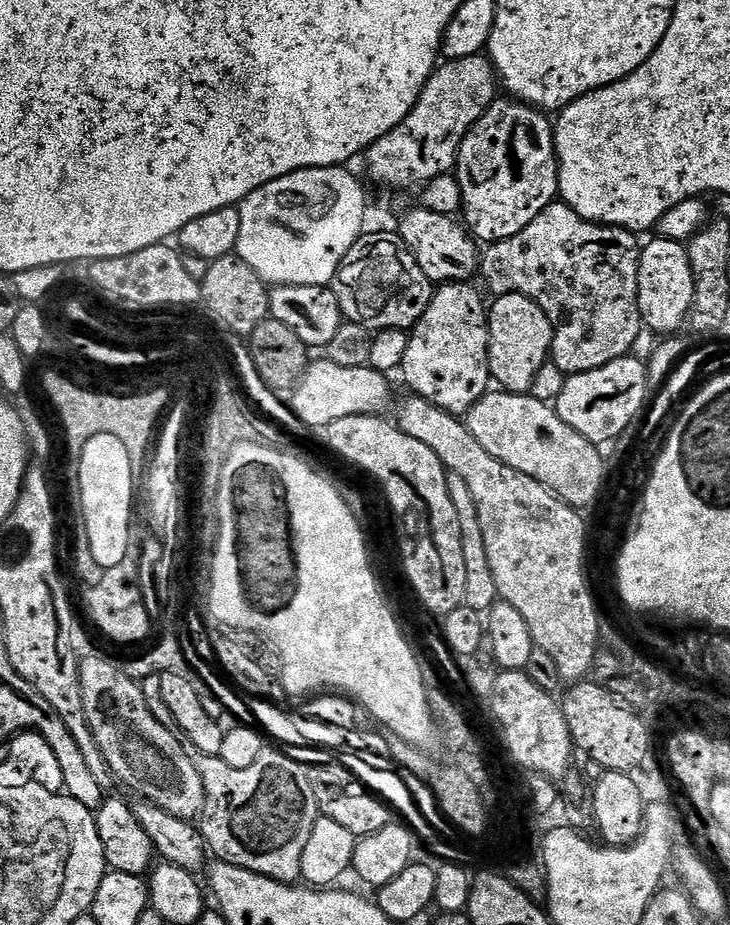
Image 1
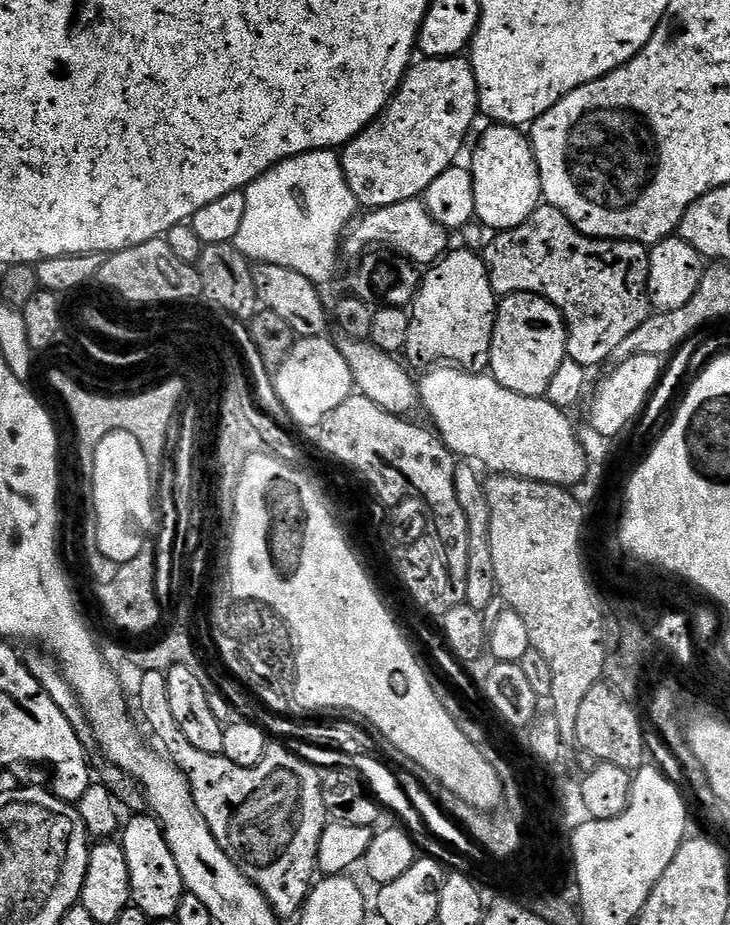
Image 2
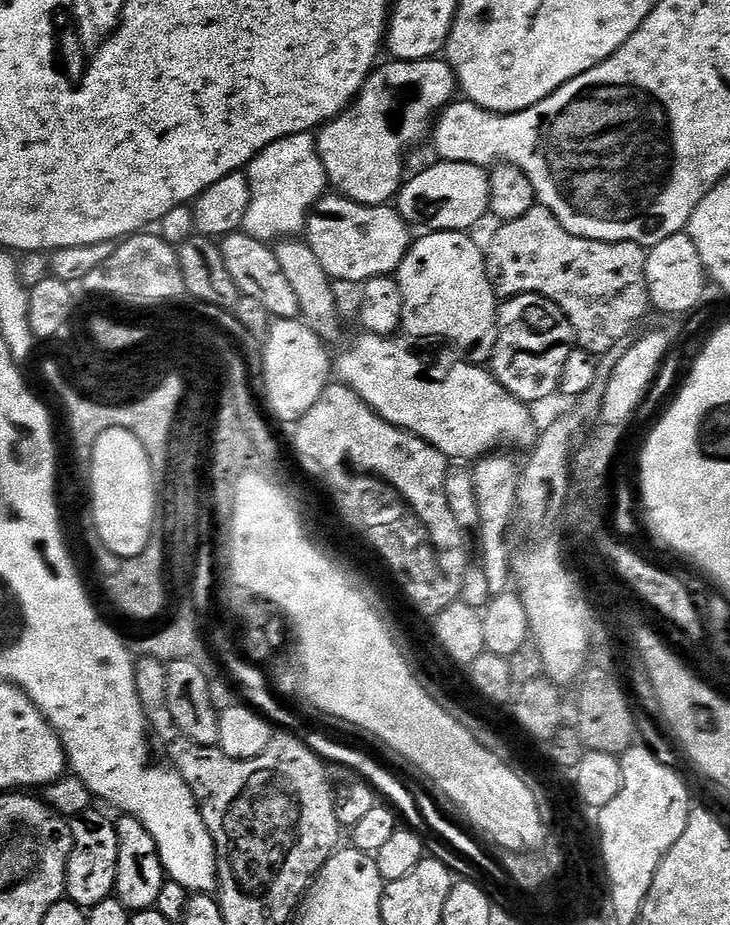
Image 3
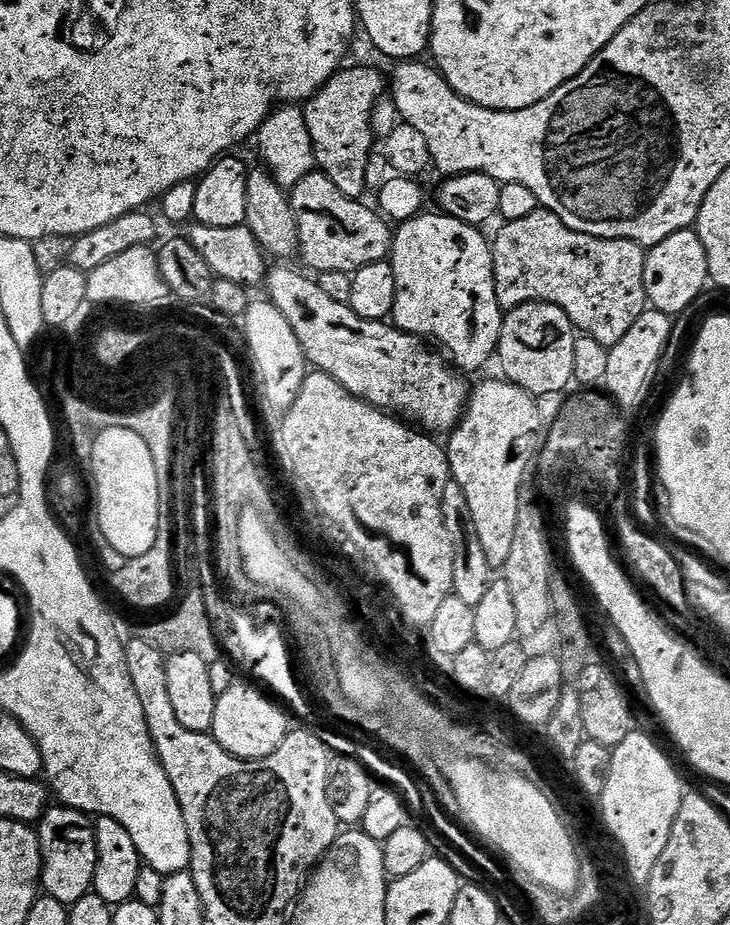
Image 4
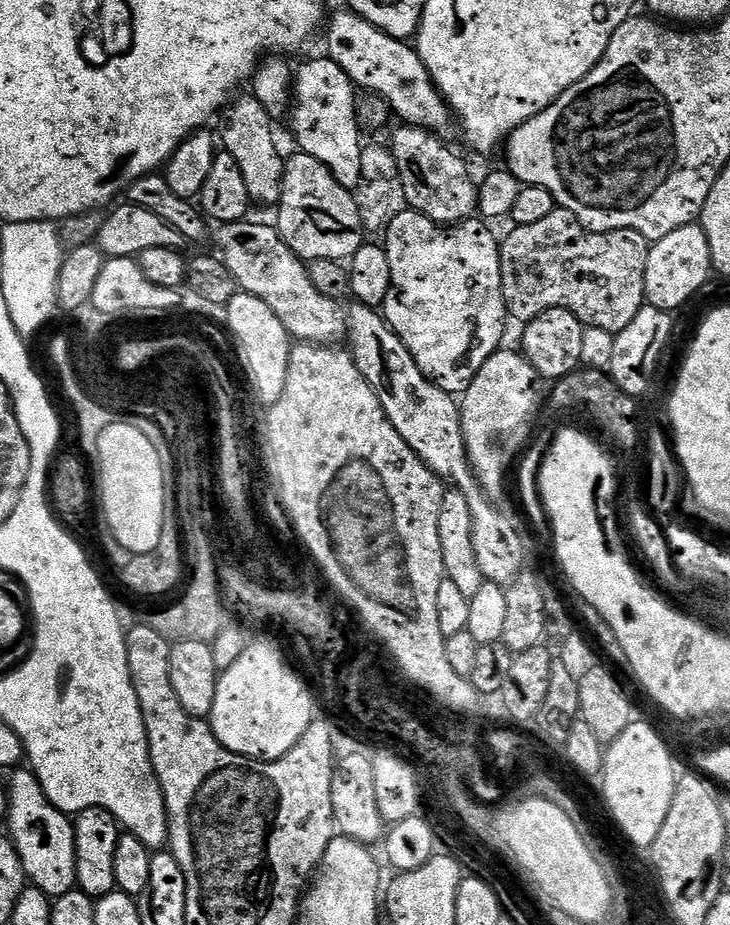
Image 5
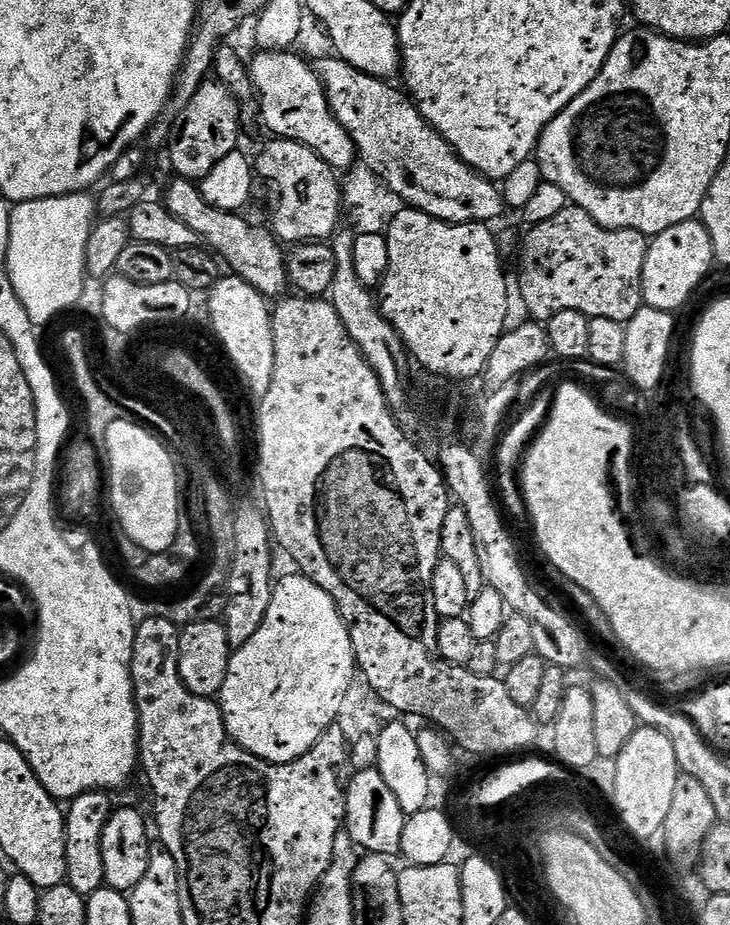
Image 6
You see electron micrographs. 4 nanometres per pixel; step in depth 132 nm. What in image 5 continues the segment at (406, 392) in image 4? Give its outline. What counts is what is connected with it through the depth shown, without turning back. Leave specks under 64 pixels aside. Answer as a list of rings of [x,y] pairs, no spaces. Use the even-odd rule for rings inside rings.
[[[248,223],[222,224],[214,232],[219,255],[230,274],[234,274],[237,285],[254,298],[262,298],[262,302],[278,314],[278,322],[286,326],[293,341],[339,345],[348,335],[345,309],[337,301],[326,298],[326,294],[314,290],[305,261],[294,255],[271,223]]]

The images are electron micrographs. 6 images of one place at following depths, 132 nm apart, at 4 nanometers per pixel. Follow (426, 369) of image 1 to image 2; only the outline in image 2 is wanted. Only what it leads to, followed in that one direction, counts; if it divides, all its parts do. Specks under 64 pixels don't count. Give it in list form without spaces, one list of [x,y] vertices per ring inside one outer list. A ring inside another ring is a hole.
[[[452,250],[425,272],[410,305],[407,355],[417,356],[420,360],[447,362],[465,372],[483,373],[490,362],[498,307],[498,296],[492,291],[483,259],[477,253],[475,256],[472,252]]]

